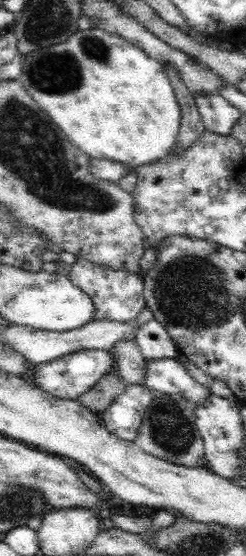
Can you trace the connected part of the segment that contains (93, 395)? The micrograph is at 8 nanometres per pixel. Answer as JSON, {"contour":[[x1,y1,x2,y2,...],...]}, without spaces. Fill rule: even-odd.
{"contour":[[115,371,110,372,102,375,90,391,79,397,78,402,100,415,119,395,124,393,126,387,127,384]]}

